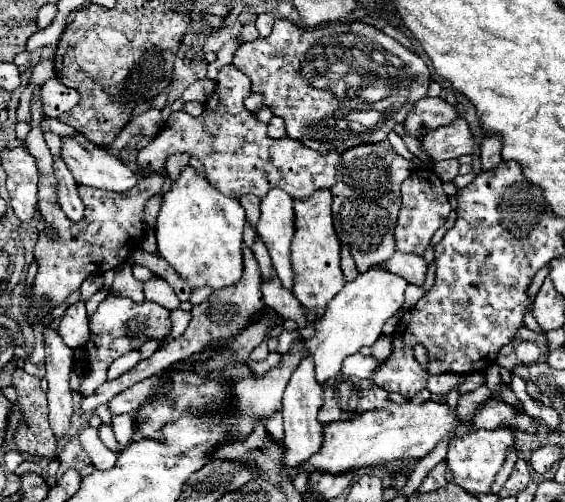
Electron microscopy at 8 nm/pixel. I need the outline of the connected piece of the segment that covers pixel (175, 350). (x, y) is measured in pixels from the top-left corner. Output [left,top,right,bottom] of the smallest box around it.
[81,243,265,413]

